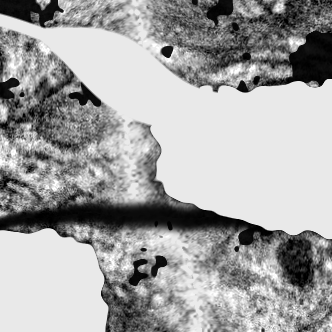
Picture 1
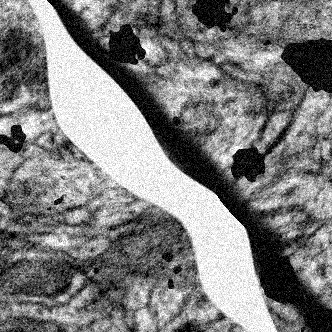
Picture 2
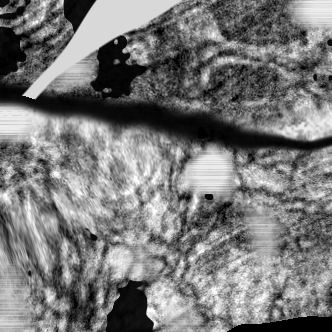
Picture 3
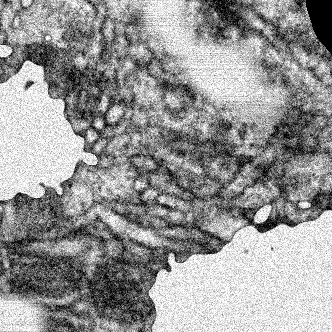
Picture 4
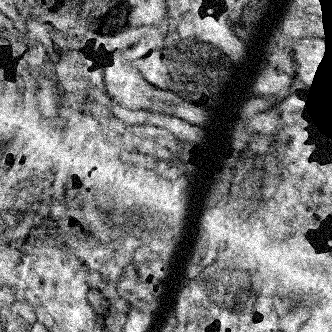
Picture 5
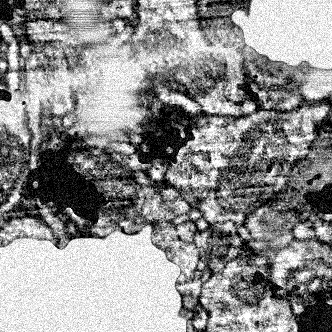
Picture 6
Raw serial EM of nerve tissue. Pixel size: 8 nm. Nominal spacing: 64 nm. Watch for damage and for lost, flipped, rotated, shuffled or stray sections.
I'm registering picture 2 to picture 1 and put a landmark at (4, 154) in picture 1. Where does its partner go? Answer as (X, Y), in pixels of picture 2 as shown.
(321, 199)

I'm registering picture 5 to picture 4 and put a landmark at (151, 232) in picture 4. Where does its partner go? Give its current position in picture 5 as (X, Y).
(178, 134)

